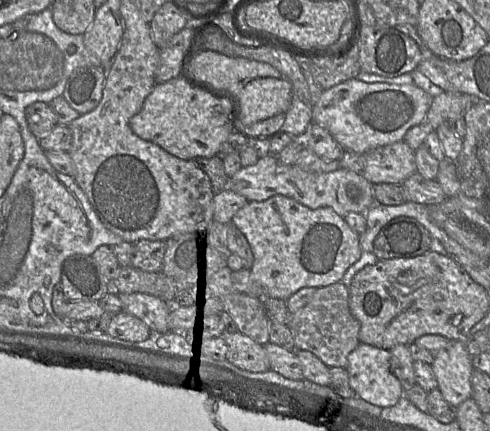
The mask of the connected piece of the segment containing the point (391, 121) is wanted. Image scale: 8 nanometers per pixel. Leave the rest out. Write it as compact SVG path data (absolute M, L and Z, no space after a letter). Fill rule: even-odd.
M356 78L349 79L323 91L320 99L313 106L312 123L328 130L345 151L366 154L377 147L403 141L406 132L424 120L432 98L414 83L391 85L387 83L365 83Z

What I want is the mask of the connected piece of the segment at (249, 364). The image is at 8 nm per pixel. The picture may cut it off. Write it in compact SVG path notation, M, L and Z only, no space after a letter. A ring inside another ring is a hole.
M239 331L224 335L227 345L227 359L234 365L252 372L270 369L270 362L264 345Z

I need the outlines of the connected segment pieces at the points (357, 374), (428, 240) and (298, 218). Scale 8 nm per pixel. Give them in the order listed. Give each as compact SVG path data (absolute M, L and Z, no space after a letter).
M360 343L349 355L347 371L349 382L356 395L365 401L380 406L394 406L402 396L405 388L401 381L391 372L390 350Z
M397 217L385 225L374 240L378 260L413 258L430 251L433 237L417 220Z
M274 195L264 201L249 202L237 211L231 223L246 237L251 247L254 257L251 276L264 288L264 297L287 301L301 288L320 288L340 282L348 268L362 255L361 236L349 227L344 217L329 207L311 209L283 195Z

